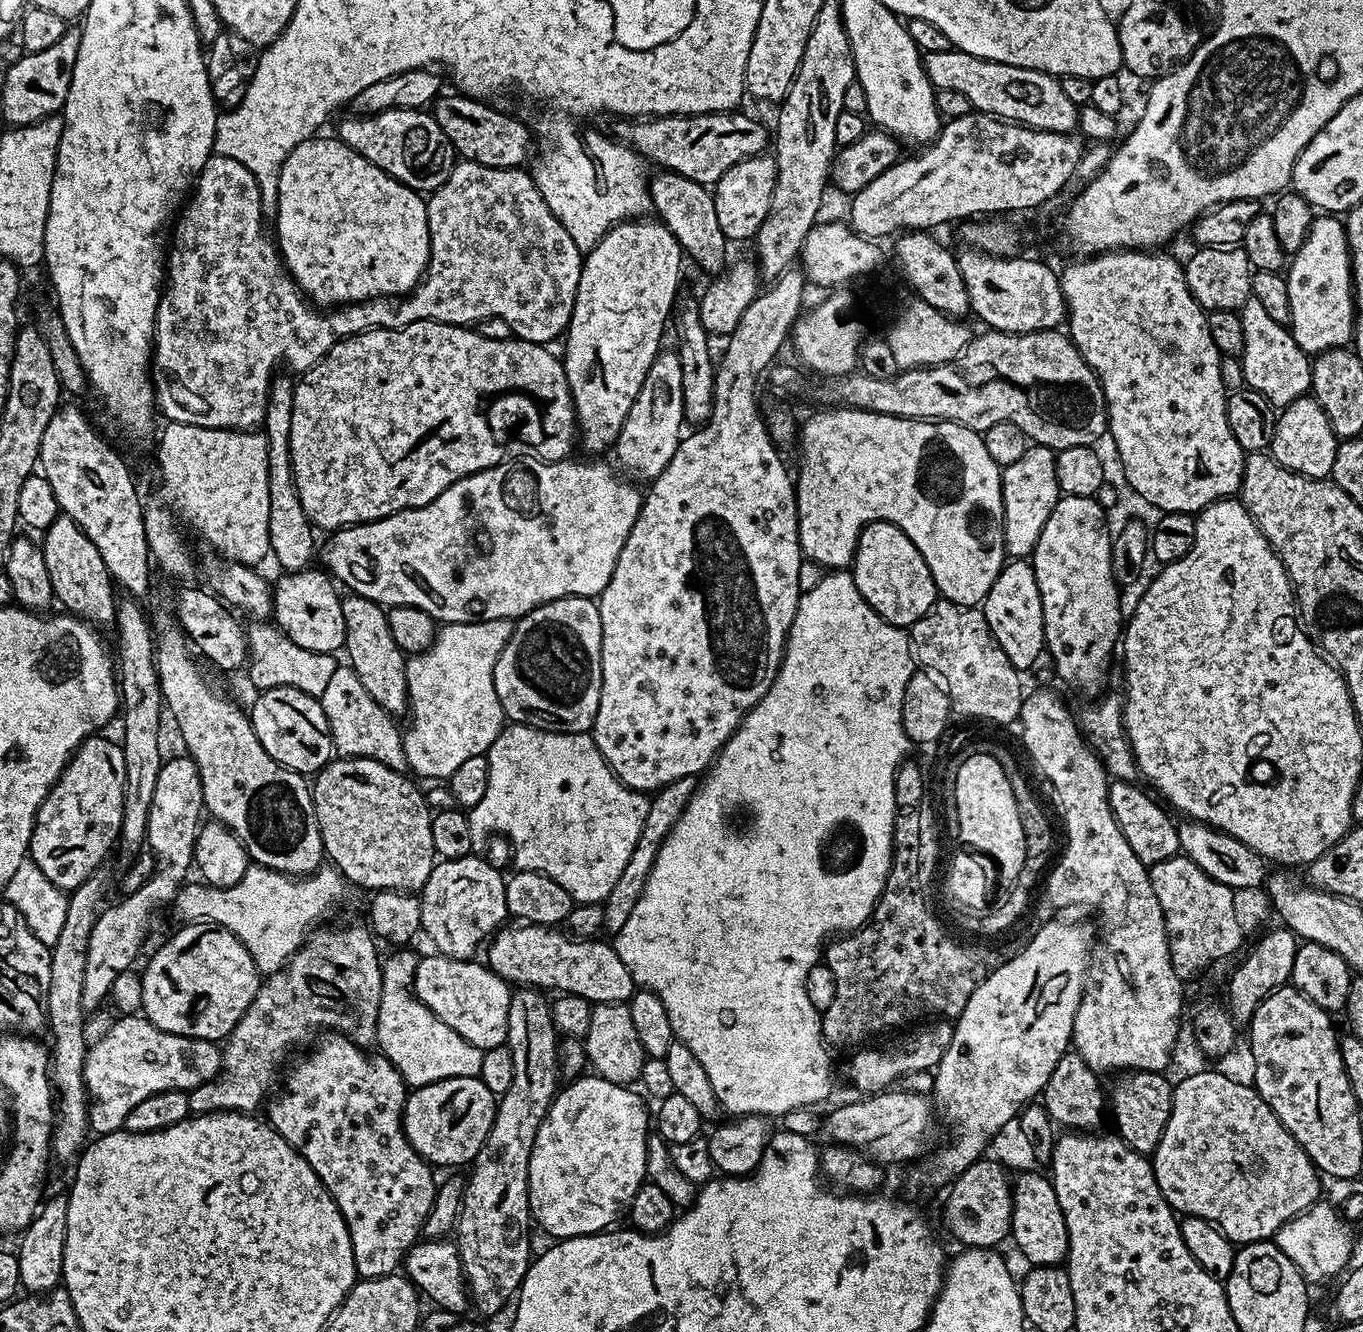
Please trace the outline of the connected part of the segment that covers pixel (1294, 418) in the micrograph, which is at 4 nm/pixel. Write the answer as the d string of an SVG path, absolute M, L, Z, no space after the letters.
M1307 395L1298 398L1279 413L1270 454L1283 468L1322 480L1332 475L1337 443L1338 437L1326 414L1320 409L1320 404L1311 395Z

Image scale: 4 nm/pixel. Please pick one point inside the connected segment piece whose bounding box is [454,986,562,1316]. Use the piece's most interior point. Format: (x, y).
(491, 1232)

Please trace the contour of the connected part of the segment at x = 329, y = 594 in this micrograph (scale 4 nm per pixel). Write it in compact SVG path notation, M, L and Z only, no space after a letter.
M301 570L281 575L281 580L274 584L274 591L270 596L270 609L276 615L274 624L285 635L304 650L312 652L339 653L344 647L344 605L342 596L336 593L337 585L333 577L327 571L312 572L313 570Z

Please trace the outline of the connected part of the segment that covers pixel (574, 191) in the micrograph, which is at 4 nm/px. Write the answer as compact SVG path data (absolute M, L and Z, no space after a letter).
M544 116L540 120L540 136L538 132L538 152L541 156L530 164L532 181L538 186L542 198L546 198L546 206L566 226L566 234L574 238L574 246L582 254L586 254L616 224L643 217L653 211L652 195L648 193L650 172L647 172L643 156L618 144L603 131L595 132L592 128L579 128L572 120L559 120L556 116Z

